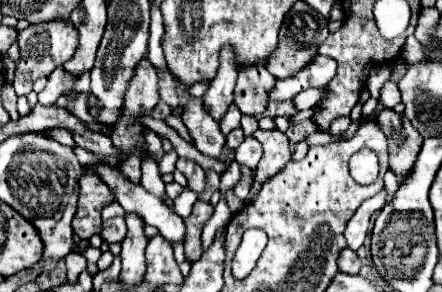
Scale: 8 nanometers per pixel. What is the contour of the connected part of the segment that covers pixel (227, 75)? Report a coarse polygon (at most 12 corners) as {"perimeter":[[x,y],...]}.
{"perimeter":[[232,48],[220,52],[218,74],[202,96],[214,120],[232,104],[238,66]]}

